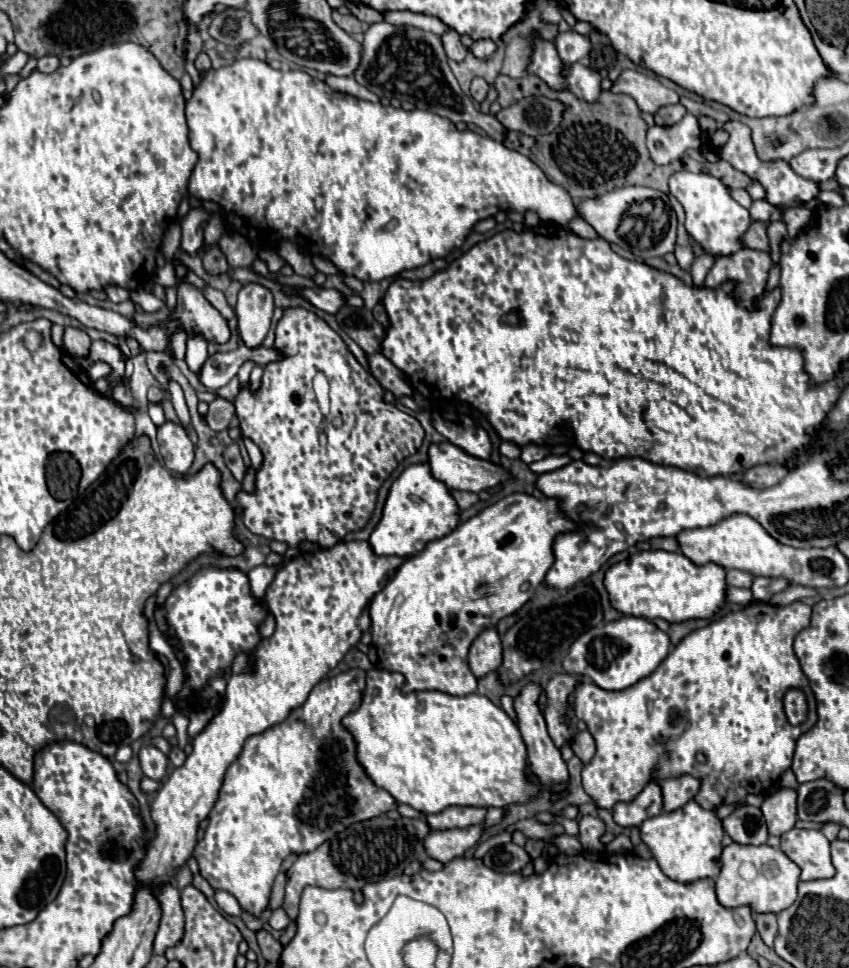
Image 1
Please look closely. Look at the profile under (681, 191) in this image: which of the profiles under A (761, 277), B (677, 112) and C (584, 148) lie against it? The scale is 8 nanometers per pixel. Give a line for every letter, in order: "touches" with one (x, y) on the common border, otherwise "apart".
A: touches (731, 253)
B: apart
C: touches (699, 172)

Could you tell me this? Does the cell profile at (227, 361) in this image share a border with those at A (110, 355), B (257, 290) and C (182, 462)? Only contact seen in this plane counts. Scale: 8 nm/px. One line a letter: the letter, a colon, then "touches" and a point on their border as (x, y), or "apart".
A: apart
B: touches (247, 345)
C: apart

